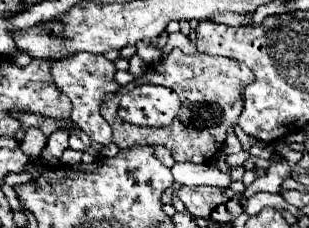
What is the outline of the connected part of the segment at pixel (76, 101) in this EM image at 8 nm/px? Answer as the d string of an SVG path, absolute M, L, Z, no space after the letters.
M77 52L75 56L67 56L67 60L57 60L51 68L53 80L57 88L67 94L73 102L73 112L71 118L73 122L93 140L103 146L111 144L111 126L105 122L105 118L99 114L101 98L105 92L115 92L119 90L119 84L115 82L115 66L111 60L105 56L91 56L89 52Z

